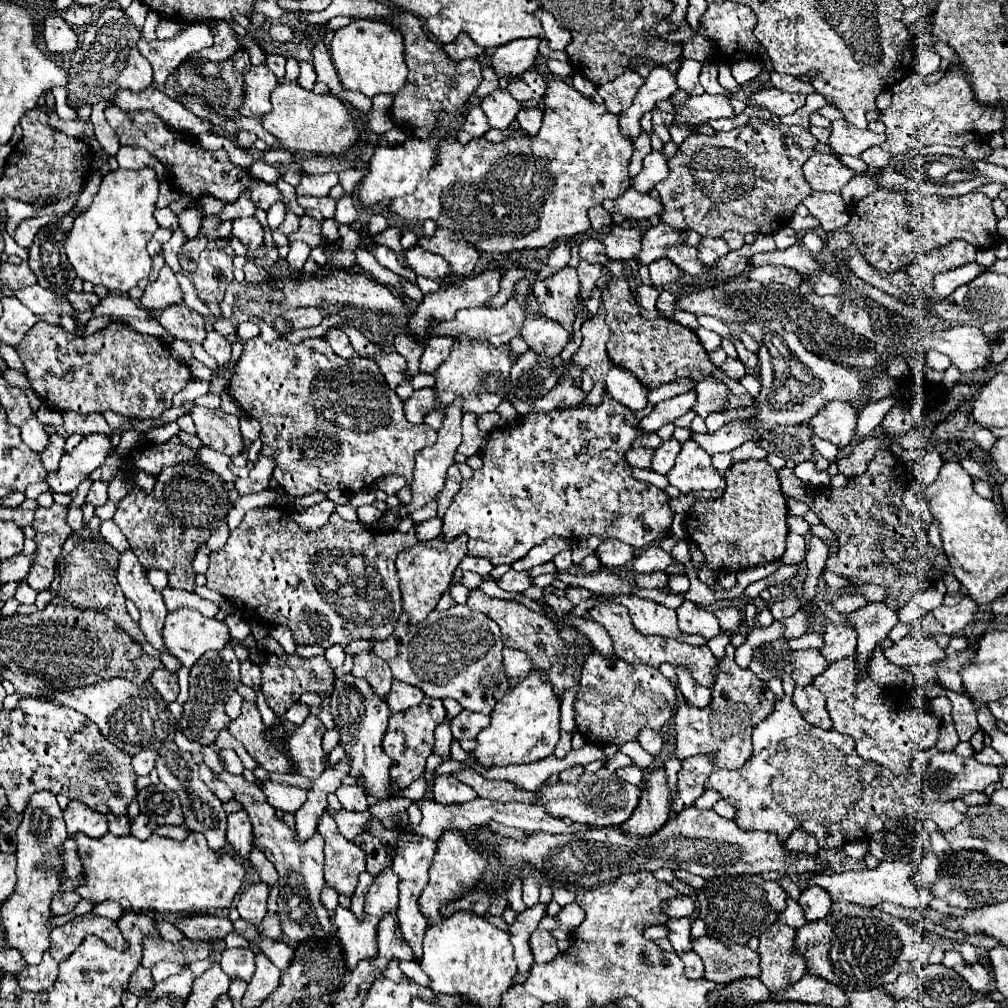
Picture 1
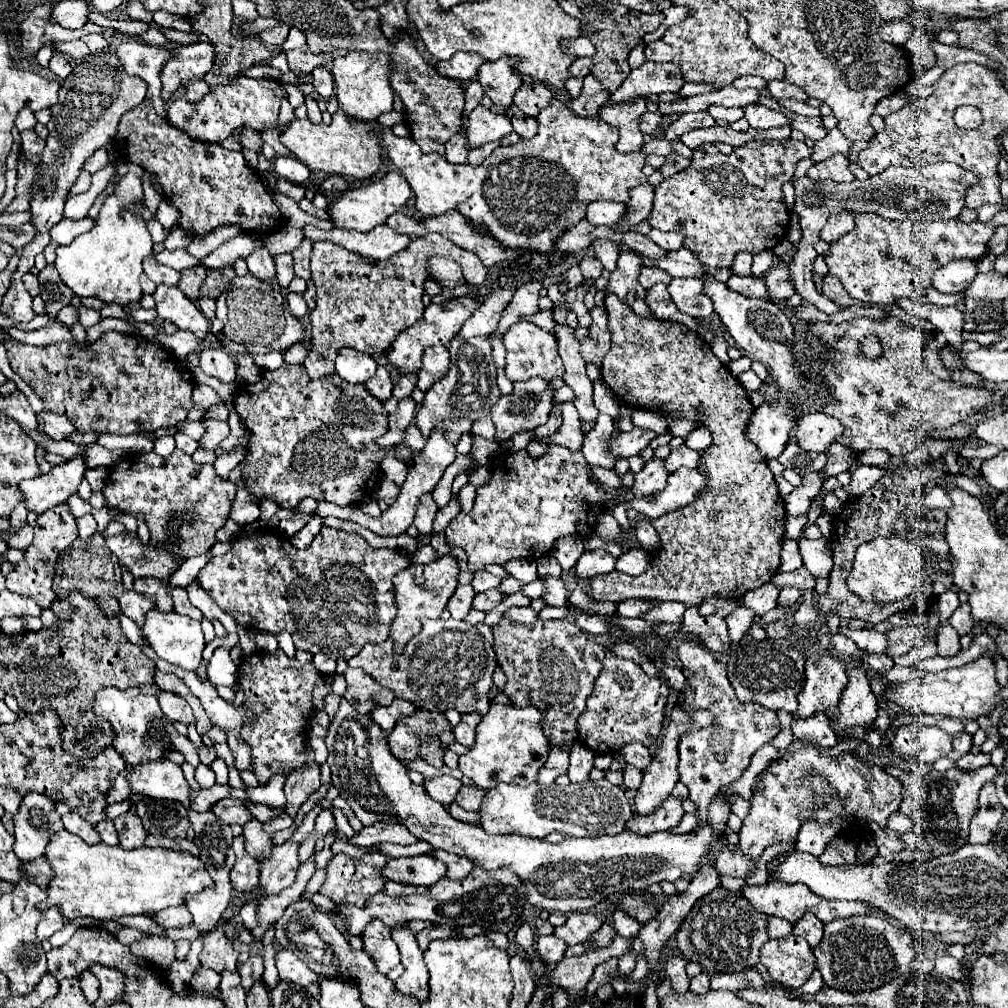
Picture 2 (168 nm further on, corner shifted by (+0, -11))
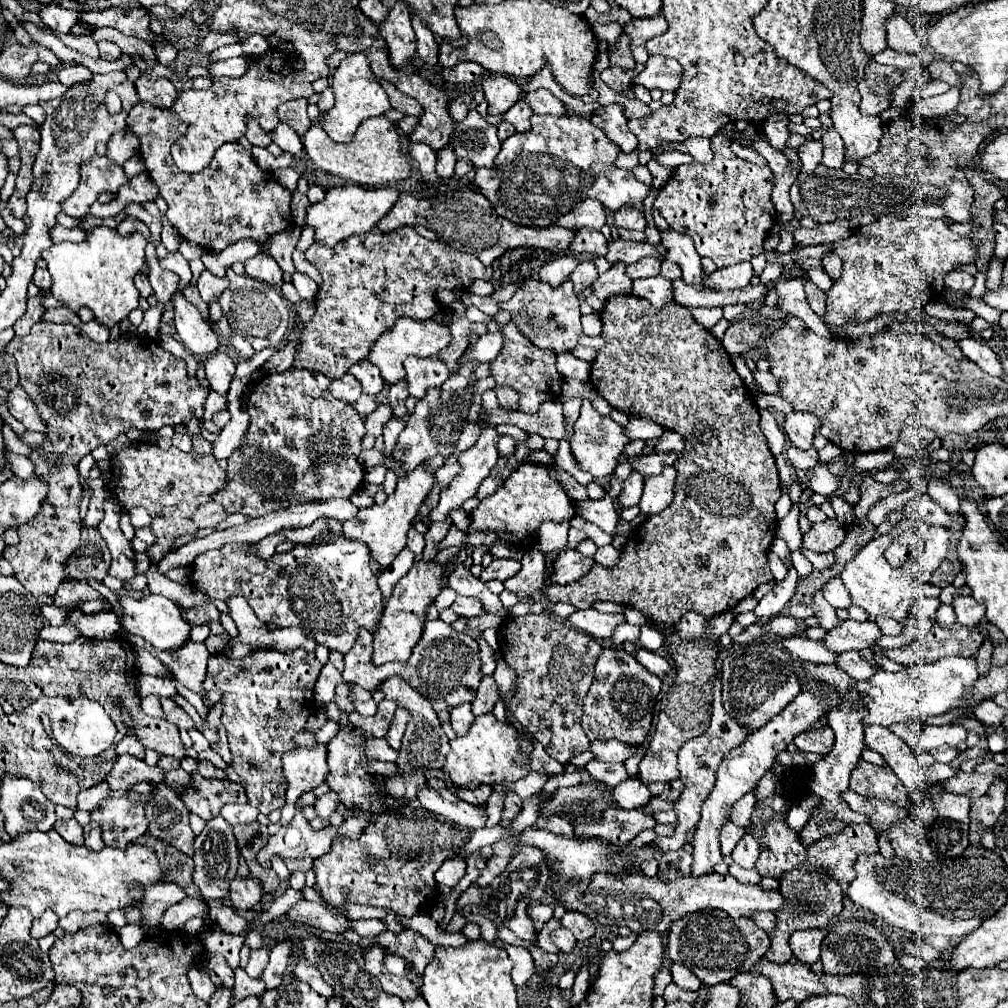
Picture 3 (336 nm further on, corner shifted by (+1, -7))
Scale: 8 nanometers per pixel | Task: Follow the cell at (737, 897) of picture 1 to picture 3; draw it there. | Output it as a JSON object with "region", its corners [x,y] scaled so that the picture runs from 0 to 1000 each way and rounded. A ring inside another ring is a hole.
{"region":[[[687,905],[671,913],[665,921],[663,931],[663,948],[667,954],[675,954],[685,960],[694,974],[698,976],[714,976],[722,974],[726,968],[734,964],[744,964],[748,956],[760,946],[764,940],[764,929],[756,925],[748,913],[732,911],[724,913],[720,905]]]}

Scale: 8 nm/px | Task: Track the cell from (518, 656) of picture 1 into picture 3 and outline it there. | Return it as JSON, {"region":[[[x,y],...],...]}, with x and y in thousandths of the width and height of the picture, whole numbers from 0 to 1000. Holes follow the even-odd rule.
{"region":[[[480,671],[476,683],[474,683],[474,688],[472,688],[472,694],[468,696],[468,706],[470,710],[478,710],[482,706],[488,706],[492,694],[494,694],[494,683],[490,683],[490,671]]]}

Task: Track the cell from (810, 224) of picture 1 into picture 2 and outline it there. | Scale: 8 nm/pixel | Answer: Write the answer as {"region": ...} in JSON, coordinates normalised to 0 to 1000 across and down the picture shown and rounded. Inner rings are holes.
{"region":[[[836,210],[836,212],[830,212],[830,214],[824,214],[820,218],[820,222],[816,224],[816,228],[813,230],[813,236],[818,238],[818,240],[828,240],[832,238],[836,232],[844,230],[848,226],[848,220],[846,220],[848,212],[846,210]]]}

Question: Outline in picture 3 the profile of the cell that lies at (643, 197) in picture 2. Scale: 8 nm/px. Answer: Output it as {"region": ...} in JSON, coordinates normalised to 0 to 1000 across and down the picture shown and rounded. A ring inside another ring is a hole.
{"region":[[[625,204],[609,210],[609,220],[613,226],[623,226],[623,228],[639,228],[641,226],[641,218],[639,218],[637,208],[625,206]]]}

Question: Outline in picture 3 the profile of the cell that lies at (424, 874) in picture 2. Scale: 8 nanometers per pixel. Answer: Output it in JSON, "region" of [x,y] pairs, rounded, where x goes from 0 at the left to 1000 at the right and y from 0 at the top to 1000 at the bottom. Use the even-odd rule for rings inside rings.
{"region":[[[444,851],[433,865],[433,875],[438,879],[452,879],[454,873],[462,867],[462,853],[460,851]]]}

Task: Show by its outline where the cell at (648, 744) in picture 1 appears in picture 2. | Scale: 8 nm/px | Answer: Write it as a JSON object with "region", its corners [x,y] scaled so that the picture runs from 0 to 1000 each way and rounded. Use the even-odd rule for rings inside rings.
{"region":[[[632,736],[620,738],[618,742],[612,744],[612,748],[616,748],[622,758],[626,758],[626,760],[630,760],[630,762],[634,762],[634,764],[642,762],[642,758],[646,756],[644,744],[642,744],[638,738],[632,738]]]}

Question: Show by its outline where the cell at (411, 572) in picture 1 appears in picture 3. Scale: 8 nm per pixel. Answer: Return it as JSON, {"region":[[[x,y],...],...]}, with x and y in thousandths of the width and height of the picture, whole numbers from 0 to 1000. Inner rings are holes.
{"region":[[[415,556],[407,563],[407,567],[397,577],[393,577],[389,591],[383,597],[377,619],[371,627],[371,659],[373,661],[383,659],[383,657],[403,657],[407,653],[411,639],[419,631],[425,601],[431,597],[431,593],[438,585],[438,573],[440,573],[440,562],[438,560]]]}

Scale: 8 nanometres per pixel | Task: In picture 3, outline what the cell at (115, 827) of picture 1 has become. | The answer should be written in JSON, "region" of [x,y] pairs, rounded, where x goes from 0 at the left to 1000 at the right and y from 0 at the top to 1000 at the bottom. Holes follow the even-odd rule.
{"region":[[[89,815],[83,819],[83,837],[89,843],[101,843],[105,839],[101,833],[101,821],[97,821],[97,817]]]}

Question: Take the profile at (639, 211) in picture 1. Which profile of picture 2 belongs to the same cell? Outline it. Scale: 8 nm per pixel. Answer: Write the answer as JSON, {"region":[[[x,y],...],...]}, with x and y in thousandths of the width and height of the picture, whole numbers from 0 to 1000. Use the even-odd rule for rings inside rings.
{"region":[[[586,200],[582,204],[580,218],[592,224],[608,224],[620,214],[620,202],[612,200]]]}

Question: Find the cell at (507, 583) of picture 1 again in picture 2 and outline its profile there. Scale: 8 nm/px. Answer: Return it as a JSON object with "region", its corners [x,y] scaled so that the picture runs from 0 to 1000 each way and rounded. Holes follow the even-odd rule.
{"region":[[[493,583],[483,585],[483,587],[475,587],[475,589],[471,589],[471,593],[469,593],[469,605],[485,607],[485,605],[489,605],[497,595],[499,595],[499,591],[497,591],[497,587],[495,587]]]}

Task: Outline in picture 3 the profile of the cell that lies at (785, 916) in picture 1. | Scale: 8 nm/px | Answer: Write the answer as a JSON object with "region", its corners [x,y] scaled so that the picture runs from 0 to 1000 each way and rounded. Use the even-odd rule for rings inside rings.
{"region":[[[750,905],[750,907],[746,907],[746,913],[752,921],[756,921],[762,927],[770,921],[770,909],[766,905]]]}

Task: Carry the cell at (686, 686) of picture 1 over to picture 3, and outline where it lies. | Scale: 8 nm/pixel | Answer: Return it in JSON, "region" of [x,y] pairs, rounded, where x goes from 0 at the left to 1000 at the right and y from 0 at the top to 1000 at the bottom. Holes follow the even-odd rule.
{"region":[[[639,643],[633,645],[631,655],[633,655],[637,661],[641,661],[645,667],[649,667],[651,671],[661,671],[661,669],[665,669],[665,665],[667,665],[667,661],[663,659],[661,653],[657,653],[655,649],[649,649],[649,647],[645,647],[645,645],[639,645]]]}

